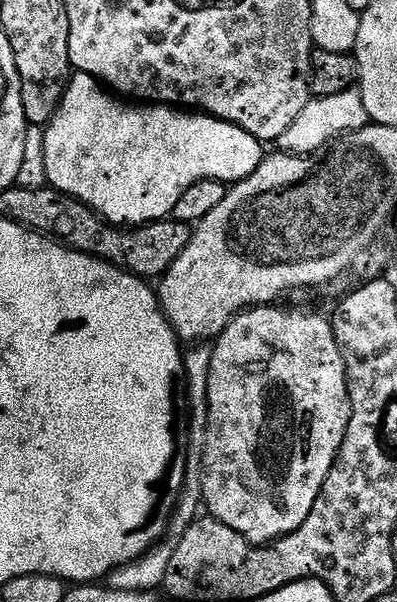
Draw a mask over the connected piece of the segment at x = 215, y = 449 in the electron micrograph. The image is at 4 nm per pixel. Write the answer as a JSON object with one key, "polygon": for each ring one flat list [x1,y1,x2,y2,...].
{"polygon":[[268,304,242,310,225,328,225,332,221,332,219,337,214,339,209,366,208,439,205,440,203,449,201,502,204,507,207,505,206,513,210,517,233,528,233,532,243,537,244,543,252,546,266,546,278,538,285,537,286,534,292,534,294,530,301,528,301,524,305,524,333,468,351,419,351,401,347,391,347,365,335,339,334,325,328,319,326,322,319,314,302,314,299,310,282,310,281,307,282,305,279,304]]}

